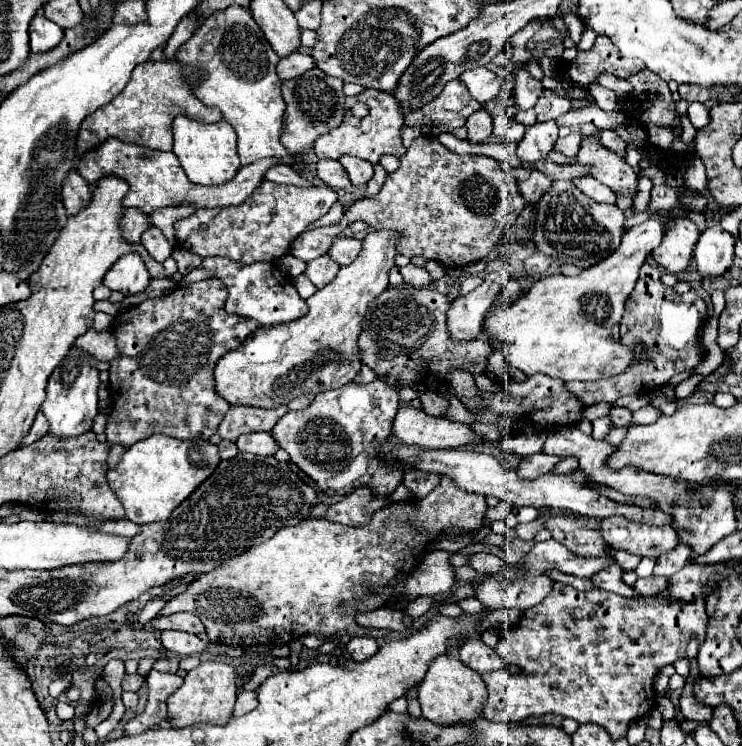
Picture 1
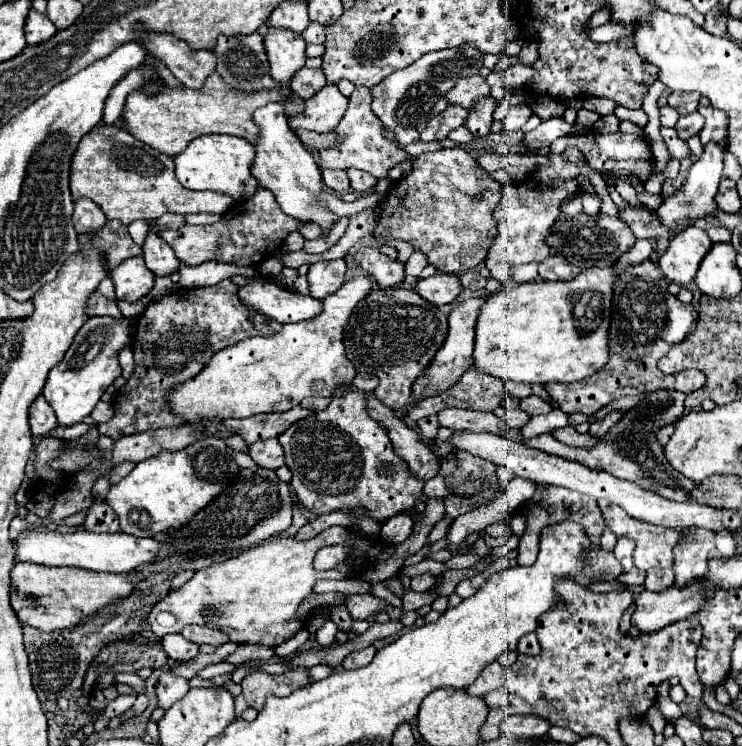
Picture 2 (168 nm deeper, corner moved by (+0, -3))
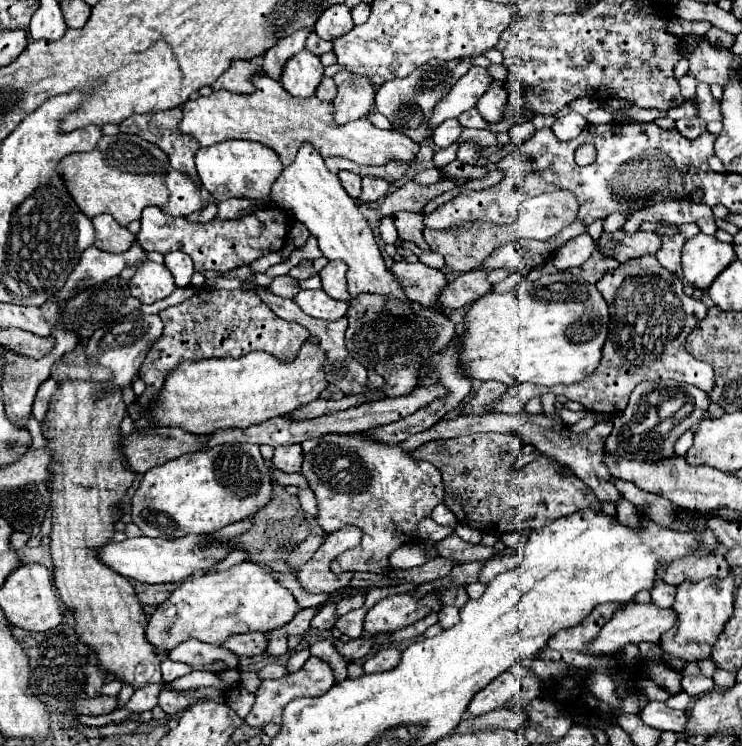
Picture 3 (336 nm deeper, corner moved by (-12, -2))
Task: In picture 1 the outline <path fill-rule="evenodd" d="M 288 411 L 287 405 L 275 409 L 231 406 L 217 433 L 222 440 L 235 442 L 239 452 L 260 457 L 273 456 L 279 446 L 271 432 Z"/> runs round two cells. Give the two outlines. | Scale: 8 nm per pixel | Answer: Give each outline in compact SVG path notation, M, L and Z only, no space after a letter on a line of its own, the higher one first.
M287 405L275 409L231 406L223 421L220 422L217 433L222 440L235 442L243 434L272 432L278 420L284 417L288 411Z
M253 432L240 435L235 441L239 452L250 453L254 456L273 456L279 450L278 443L274 440L271 432Z

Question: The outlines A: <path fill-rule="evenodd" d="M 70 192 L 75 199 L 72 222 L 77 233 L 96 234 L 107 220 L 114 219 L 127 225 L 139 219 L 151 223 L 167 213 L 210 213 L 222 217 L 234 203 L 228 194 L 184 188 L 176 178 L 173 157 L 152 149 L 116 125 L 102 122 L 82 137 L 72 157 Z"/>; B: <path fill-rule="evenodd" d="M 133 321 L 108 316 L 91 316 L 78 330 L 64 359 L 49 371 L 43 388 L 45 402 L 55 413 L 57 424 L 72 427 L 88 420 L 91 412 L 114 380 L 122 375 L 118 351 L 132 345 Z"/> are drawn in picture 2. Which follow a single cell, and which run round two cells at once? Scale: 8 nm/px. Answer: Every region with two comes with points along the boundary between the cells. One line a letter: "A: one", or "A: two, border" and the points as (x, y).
A: two, border (75, 199), (81, 196), (89, 197), (101, 209), (107, 219)
B: one

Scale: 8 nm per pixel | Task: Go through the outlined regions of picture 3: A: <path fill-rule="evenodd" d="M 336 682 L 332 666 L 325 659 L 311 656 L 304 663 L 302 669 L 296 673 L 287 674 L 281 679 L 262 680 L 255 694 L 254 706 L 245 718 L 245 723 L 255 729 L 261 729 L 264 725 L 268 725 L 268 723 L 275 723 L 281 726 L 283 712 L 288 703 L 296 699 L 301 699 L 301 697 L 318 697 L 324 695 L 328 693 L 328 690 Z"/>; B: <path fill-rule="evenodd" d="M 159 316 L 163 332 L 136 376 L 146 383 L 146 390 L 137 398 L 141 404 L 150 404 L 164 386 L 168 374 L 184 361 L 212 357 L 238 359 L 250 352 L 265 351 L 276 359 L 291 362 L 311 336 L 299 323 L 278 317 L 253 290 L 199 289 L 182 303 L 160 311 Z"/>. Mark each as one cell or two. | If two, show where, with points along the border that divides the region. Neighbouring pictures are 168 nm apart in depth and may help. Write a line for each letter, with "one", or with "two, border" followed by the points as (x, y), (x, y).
A: one
B: one

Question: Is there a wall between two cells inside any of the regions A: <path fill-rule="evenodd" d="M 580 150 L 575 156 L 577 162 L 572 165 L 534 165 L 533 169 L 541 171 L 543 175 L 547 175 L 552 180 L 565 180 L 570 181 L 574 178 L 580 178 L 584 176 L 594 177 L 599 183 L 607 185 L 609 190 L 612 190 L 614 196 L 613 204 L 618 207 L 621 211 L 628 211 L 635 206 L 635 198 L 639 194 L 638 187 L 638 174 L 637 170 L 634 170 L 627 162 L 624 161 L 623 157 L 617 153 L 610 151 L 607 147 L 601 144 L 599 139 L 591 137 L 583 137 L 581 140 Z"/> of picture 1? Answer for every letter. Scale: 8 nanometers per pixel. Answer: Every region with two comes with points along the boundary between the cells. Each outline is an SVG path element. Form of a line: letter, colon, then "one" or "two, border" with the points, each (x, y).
A: one

